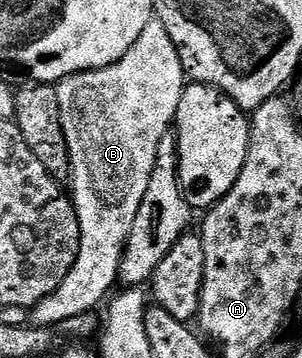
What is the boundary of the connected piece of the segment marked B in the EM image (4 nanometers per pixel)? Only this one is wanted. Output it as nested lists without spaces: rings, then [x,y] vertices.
[[[155,17],[148,22],[146,29],[142,29],[142,37],[134,41],[134,45],[118,62],[102,69],[79,71],[77,75],[70,75],[55,84],[62,133],[66,137],[70,155],[70,198],[80,222],[80,252],[70,273],[66,273],[66,281],[62,281],[62,285],[58,285],[50,297],[31,308],[33,324],[60,324],[78,314],[95,312],[99,303],[103,304],[109,298],[108,290],[120,279],[122,253],[130,237],[130,229],[134,229],[134,217],[138,217],[142,196],[150,186],[150,173],[154,173],[156,168],[158,141],[162,141],[162,137],[169,134],[175,124],[185,86],[186,76],[178,49]]]

